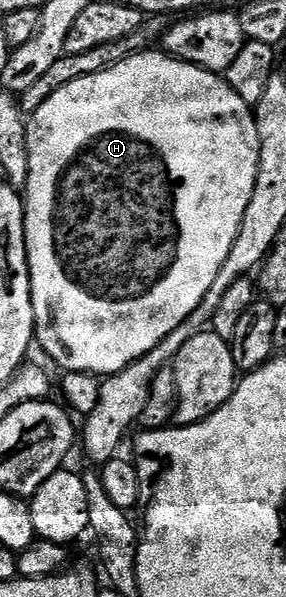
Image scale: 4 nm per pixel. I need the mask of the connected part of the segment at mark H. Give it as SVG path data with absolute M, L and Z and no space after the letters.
M154 51L137 52L110 68L60 86L29 117L26 126L26 260L30 263L34 334L37 347L42 347L59 364L59 369L68 372L92 372L99 378L108 377L151 352L165 336L176 330L176 326L183 324L194 313L196 306L200 306L204 294L208 294L208 286L216 282L216 274L220 274L220 266L224 266L228 250L232 250L232 242L236 242L244 210L248 210L248 202L256 186L260 142L251 105L246 104L240 94L233 92L219 73L176 60L166 55L165 51Z

